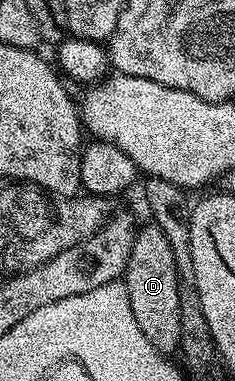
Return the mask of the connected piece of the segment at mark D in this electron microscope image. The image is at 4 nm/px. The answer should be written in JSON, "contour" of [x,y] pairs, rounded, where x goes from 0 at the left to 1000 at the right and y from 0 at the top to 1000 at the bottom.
{"contour":[[[626,583],[570,612],[562,667],[545,677],[528,743],[545,761],[545,793],[579,835],[579,856],[613,866],[613,887],[694,929],[762,921],[766,772],[757,769],[745,669],[728,638],[672,588]]]}

